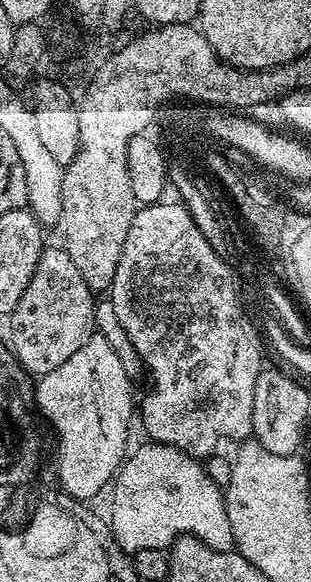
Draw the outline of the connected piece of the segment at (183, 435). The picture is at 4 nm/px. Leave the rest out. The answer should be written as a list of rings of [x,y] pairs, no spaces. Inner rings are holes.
[[[161,201],[149,203],[141,206],[136,212],[134,221],[130,225],[130,233],[126,233],[126,245],[122,245],[122,257],[118,257],[118,269],[114,273],[114,281],[110,288],[110,300],[114,305],[114,310],[118,313],[118,318],[122,323],[122,328],[126,329],[130,341],[133,342],[134,349],[137,350],[138,357],[141,358],[147,374],[152,374],[152,384],[148,387],[148,396],[138,403],[138,419],[144,422],[144,431],[149,440],[154,443],[165,443],[167,446],[177,447],[180,451],[195,457],[207,457],[217,450],[225,442],[224,438],[218,437],[214,441],[214,433],[228,433],[228,421],[230,417],[240,417],[236,415],[234,409],[234,395],[240,397],[240,363],[242,357],[248,359],[246,363],[262,363],[262,361],[252,361],[254,357],[262,357],[262,336],[260,331],[254,326],[252,319],[246,314],[242,306],[242,291],[232,291],[232,280],[236,278],[237,272],[231,270],[222,257],[214,253],[210,242],[202,235],[198,225],[194,223],[194,217],[180,201],[168,203]]]

